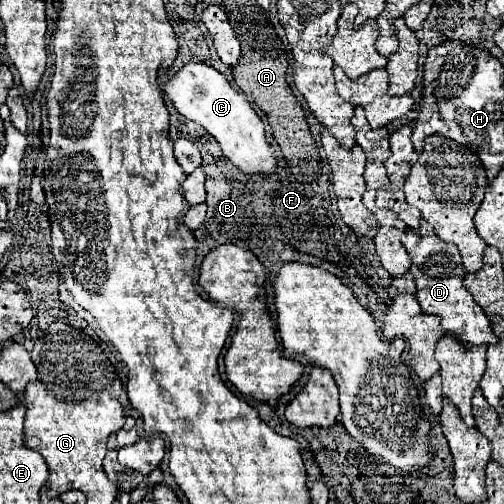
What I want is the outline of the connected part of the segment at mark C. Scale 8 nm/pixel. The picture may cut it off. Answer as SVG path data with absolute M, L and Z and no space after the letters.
M189 62L185 64L177 74L169 76L165 80L163 92L169 96L177 112L185 116L187 120L203 124L203 128L217 140L217 138L227 138L231 132L231 146L235 146L235 158L229 158L241 172L245 174L275 174L277 162L271 146L265 140L265 124L249 104L249 100L239 94L229 80L219 74L213 66L205 66L203 62Z

